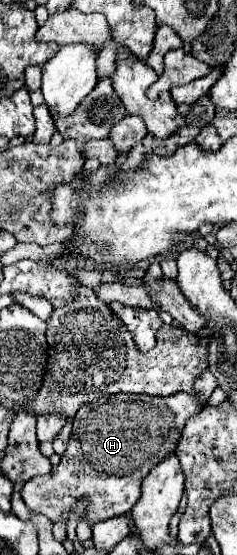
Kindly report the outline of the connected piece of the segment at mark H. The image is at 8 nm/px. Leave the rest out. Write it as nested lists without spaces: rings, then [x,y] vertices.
[[[207,369],[201,377],[195,379],[195,387],[191,393],[177,393],[169,397],[151,397],[151,395],[109,395],[95,403],[83,405],[77,415],[73,417],[73,433],[67,443],[67,451],[61,457],[61,463],[53,467],[49,475],[39,475],[29,479],[29,483],[23,485],[21,497],[23,501],[37,513],[49,517],[53,523],[67,523],[69,515],[73,513],[75,505],[83,499],[87,499],[87,509],[83,511],[83,519],[89,521],[89,525],[95,525],[99,521],[111,519],[115,515],[123,515],[131,511],[131,507],[137,503],[141,495],[141,481],[143,477],[157,465],[161,459],[171,455],[177,447],[177,441],[181,437],[183,425],[187,419],[197,415],[209,401],[211,393],[217,389],[217,377]]]

